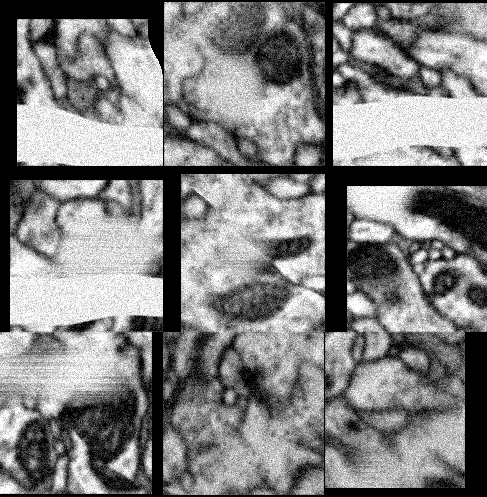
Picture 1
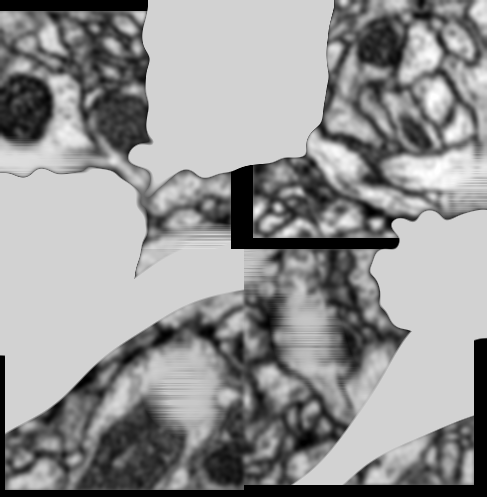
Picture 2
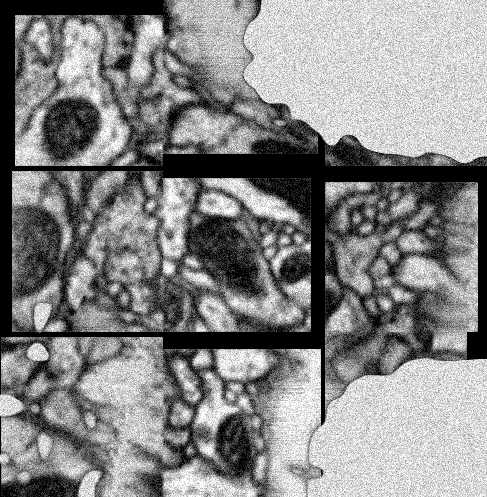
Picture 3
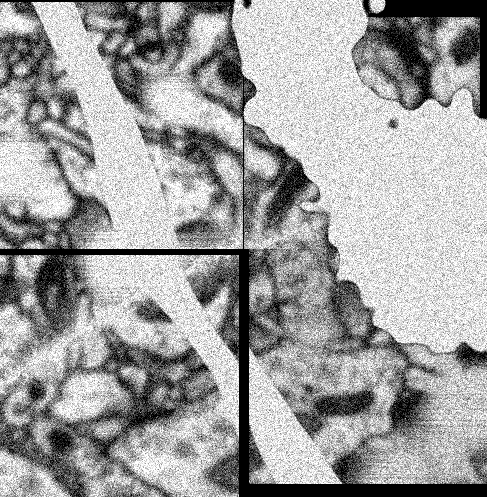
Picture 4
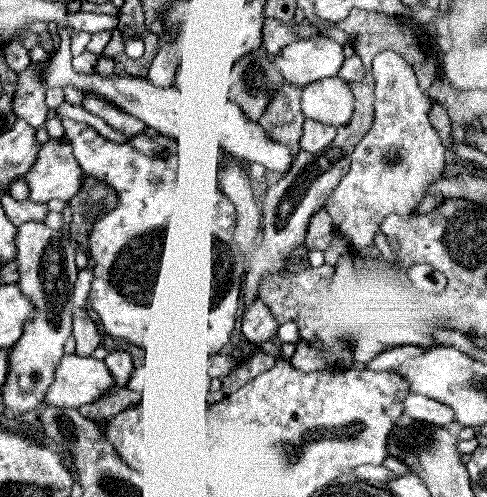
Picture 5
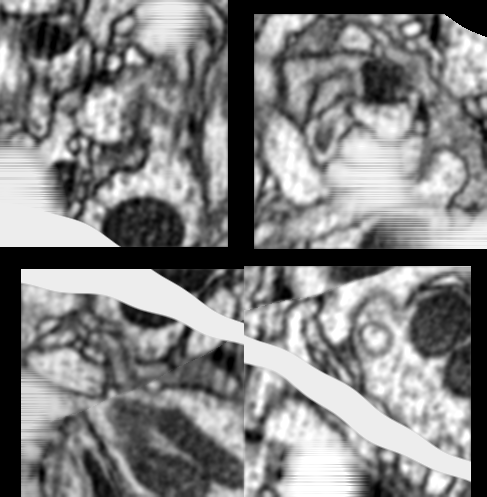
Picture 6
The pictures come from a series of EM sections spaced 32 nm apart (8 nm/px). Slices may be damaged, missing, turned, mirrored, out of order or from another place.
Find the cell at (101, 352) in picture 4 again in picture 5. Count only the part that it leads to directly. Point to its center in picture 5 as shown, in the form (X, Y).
(87, 337)

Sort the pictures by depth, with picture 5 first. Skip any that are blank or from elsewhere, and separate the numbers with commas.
5, 4, 1, 3, 6, 2

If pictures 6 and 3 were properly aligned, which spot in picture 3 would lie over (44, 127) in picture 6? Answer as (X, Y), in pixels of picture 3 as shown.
(194, 391)

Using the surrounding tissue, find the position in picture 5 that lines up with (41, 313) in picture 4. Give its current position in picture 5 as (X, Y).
(42, 292)

